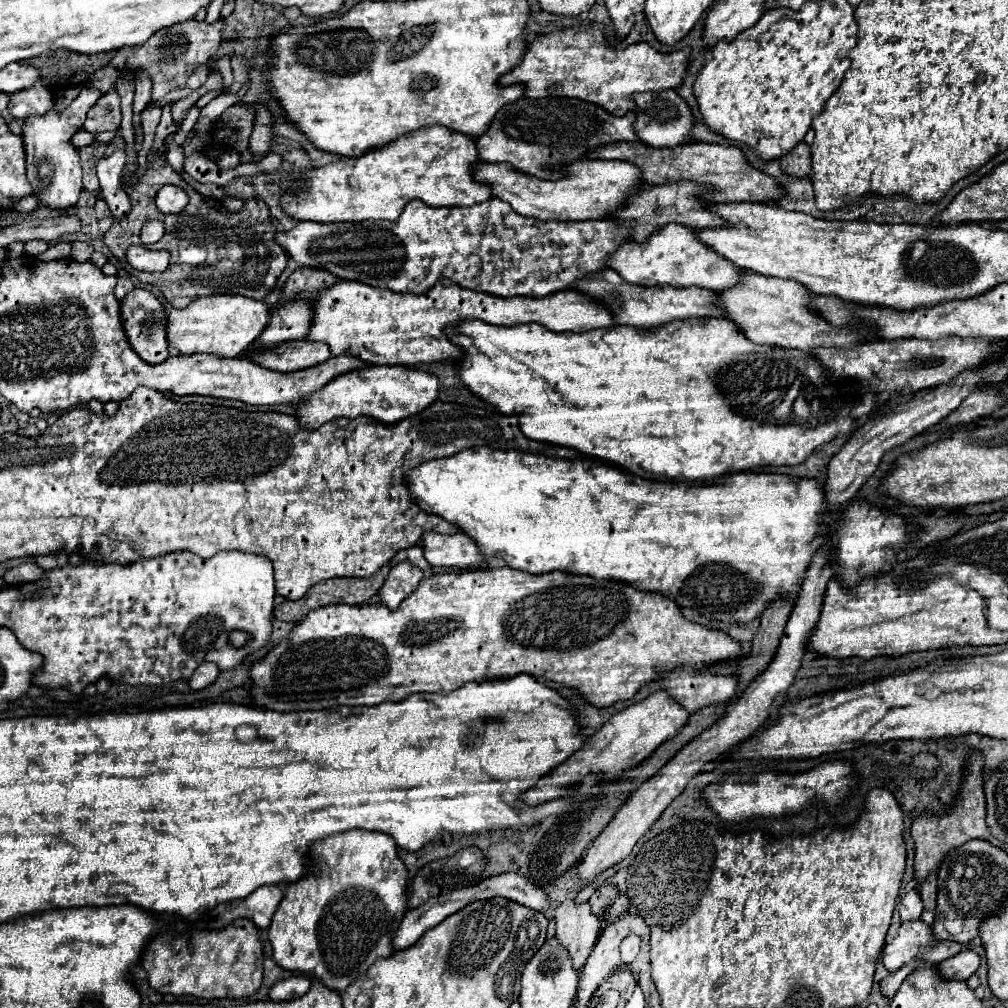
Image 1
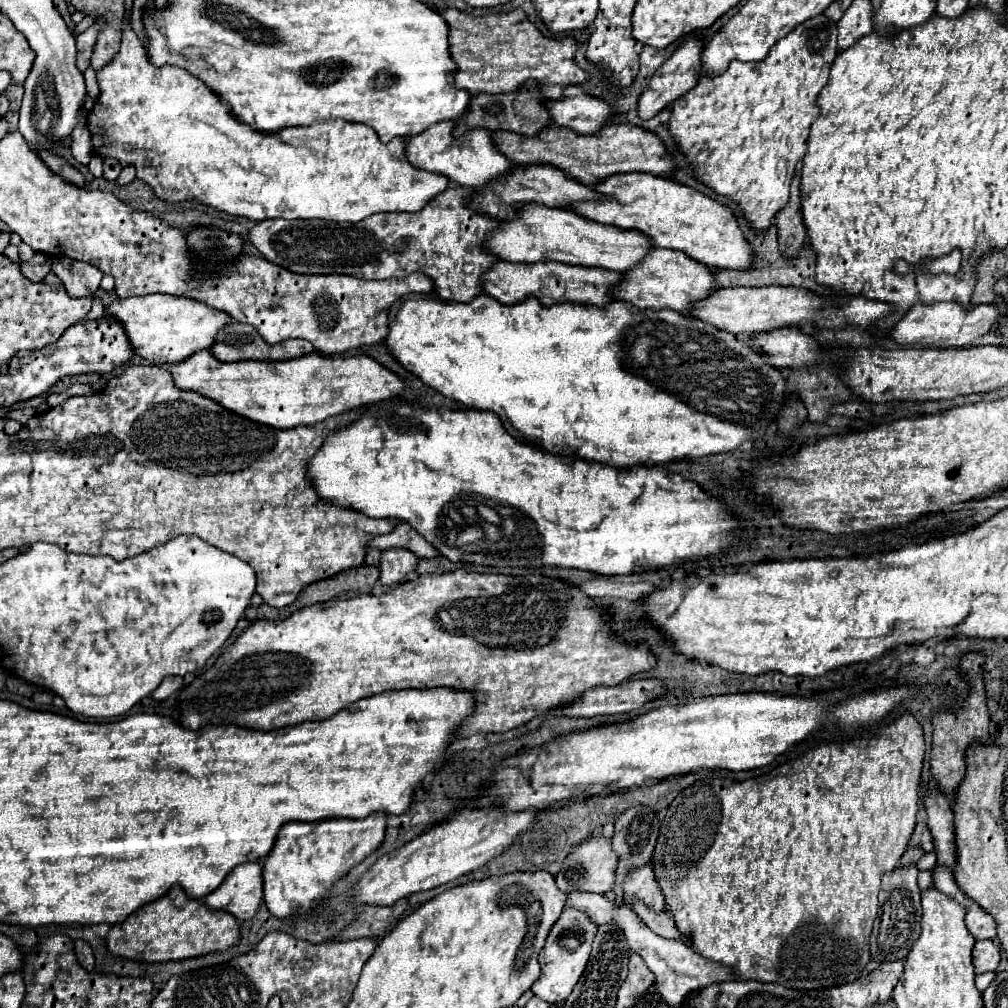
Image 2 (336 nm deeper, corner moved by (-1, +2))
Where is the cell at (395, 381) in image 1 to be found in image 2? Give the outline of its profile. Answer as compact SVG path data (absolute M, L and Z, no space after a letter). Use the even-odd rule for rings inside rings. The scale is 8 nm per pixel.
M198 351L192 359L174 365L172 377L180 389L200 391L216 399L228 411L276 429L294 429L298 425L312 427L356 407L394 399L406 387L396 373L368 355L324 357L320 353L310 353L294 361L224 363L210 351Z

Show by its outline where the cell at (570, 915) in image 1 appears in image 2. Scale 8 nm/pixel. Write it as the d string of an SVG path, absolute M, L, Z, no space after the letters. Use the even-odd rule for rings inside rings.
M594 837L578 845L576 851L564 859L562 871L556 875L556 883L558 887L606 893L612 889L614 871L616 855L610 847L610 839Z

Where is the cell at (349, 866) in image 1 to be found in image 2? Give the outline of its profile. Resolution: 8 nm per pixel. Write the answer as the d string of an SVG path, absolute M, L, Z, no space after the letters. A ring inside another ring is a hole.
M372 813L362 821L330 819L316 823L288 823L278 833L272 853L264 863L264 901L272 917L298 919L318 913L326 903L332 885L354 865L362 863L384 841L386 815Z

